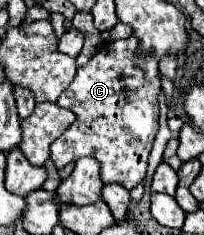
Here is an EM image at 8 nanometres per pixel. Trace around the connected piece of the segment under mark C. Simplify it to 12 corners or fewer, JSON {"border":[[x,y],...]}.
{"border":[[102,43],[62,91],[76,121],[58,169],[90,155],[102,181],[144,181],[158,131],[158,61]]}

